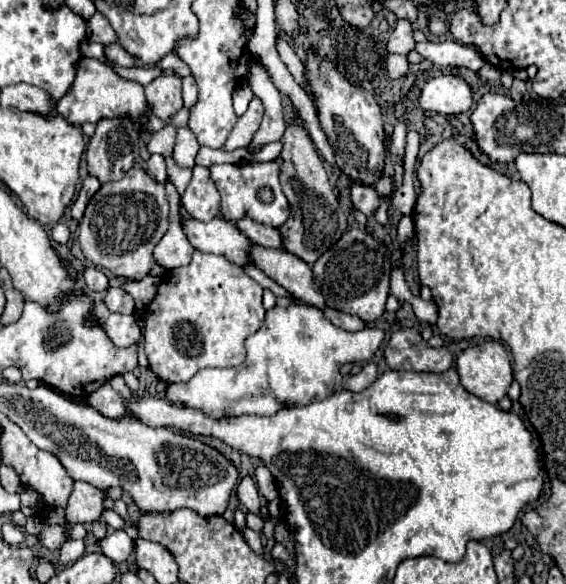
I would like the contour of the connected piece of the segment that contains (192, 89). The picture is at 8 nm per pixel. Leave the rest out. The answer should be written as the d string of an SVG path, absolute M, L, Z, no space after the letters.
M186 76L186 78L182 78L182 84L184 84L184 88L182 88L182 100L184 100L184 106L186 106L186 108L192 108L194 102L196 102L196 98L198 98L196 82L194 82L192 76Z

